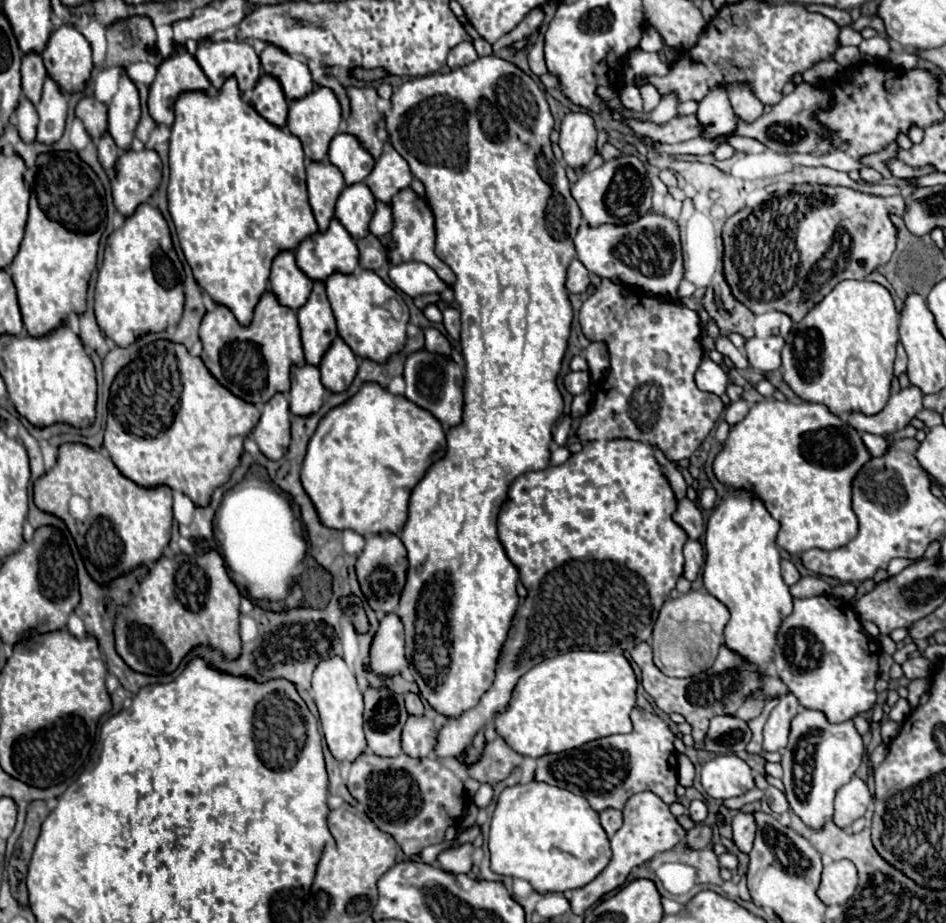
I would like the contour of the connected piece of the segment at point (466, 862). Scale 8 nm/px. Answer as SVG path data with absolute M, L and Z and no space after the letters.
M469 842L459 844L459 846L449 846L443 852L439 852L435 862L441 866L441 870L449 874L471 874L473 850L475 848Z

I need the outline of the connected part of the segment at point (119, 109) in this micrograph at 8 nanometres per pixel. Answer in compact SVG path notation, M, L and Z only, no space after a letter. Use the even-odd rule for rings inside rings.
M121 68L119 90L109 104L109 122L107 122L107 132L113 136L115 144L121 150L131 148L131 140L133 140L139 116L141 116L141 106L139 106L137 86Z

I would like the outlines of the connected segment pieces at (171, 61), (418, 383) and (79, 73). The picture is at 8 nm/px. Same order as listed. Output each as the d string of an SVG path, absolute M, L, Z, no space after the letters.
M173 52L157 66L157 76L149 88L149 114L157 124L173 124L173 102L179 92L205 90L213 92L213 84L207 80L199 62L187 52Z
M425 348L407 356L405 364L405 398L415 402L417 406L429 410L437 420L447 426L457 426L461 422L463 412L463 370L451 358L439 356L435 352L427 352Z
M61 24L47 40L41 52L49 76L61 86L61 90L83 90L91 70L91 46L85 36L73 24Z

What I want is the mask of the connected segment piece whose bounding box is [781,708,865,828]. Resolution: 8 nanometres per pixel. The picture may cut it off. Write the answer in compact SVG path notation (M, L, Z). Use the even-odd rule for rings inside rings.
M801 708L797 712L797 716L791 720L791 734L789 734L789 744L787 750L783 752L783 784L785 784L785 796L789 800L791 810L807 824L813 828L821 828L827 816L833 816L833 798L837 788L841 788L843 784L847 784L851 780L851 776L855 774L855 770L861 764L865 746L861 742L861 734L855 730L853 720L841 722L841 724L831 724L823 712L819 710L809 710L809 708ZM805 732L819 732L821 734L821 742L815 746L815 754L813 754L813 772L811 778L795 778L793 774L793 756L795 756L795 748L797 742L801 740L801 736Z

